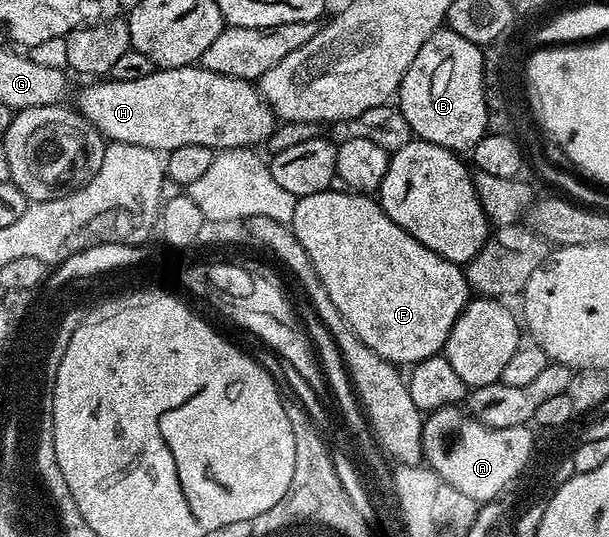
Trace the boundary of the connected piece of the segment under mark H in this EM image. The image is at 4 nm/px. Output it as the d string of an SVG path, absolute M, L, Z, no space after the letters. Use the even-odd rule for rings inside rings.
M199 64L183 65L177 69L156 69L151 72L145 77L136 77L133 81L100 79L95 83L88 83L88 86L77 95L74 108L109 142L134 143L138 147L150 147L157 151L187 145L201 145L214 151L250 149L263 146L276 130L276 114L264 102L259 88L251 81L218 75Z

